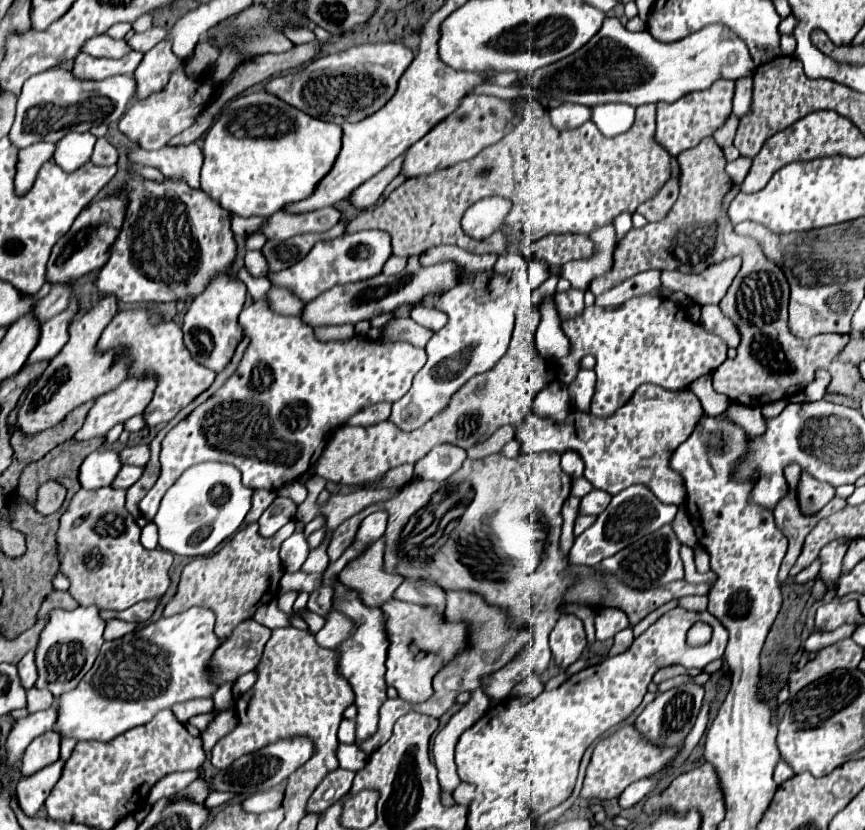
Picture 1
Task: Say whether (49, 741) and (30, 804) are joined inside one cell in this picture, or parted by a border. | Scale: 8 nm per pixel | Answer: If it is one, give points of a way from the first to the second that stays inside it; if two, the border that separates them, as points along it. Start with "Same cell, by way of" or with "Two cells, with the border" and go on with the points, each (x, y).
Two cells, with the border (21, 777), (31, 776), (42, 770), (42, 768), (53, 764), (61, 757)

